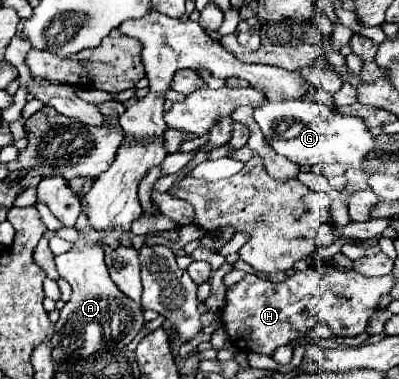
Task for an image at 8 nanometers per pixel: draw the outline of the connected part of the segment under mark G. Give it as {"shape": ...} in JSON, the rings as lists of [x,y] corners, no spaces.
{"shape":[[[308,99],[282,103],[266,101],[262,107],[254,109],[254,119],[270,147],[296,165],[342,165],[362,169],[362,157],[374,149],[374,139],[362,117],[340,115],[328,105],[318,105]]]}

